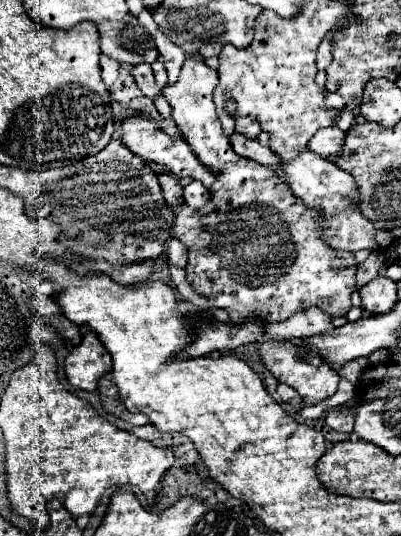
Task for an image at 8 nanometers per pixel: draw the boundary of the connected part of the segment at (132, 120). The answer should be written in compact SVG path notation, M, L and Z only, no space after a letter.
M130 116L130 118L124 118L122 124L120 124L120 140L124 146L128 146L136 156L144 158L146 162L154 162L154 164L160 164L160 166L166 166L172 174L176 174L178 178L194 178L194 180L200 180L206 188L214 182L214 176L212 172L206 172L206 168L202 168L202 164L198 164L198 158L194 156L194 152L190 152L190 146L186 144L186 140L182 136L168 136L164 130L156 128L154 120L150 118L144 118L144 116Z

